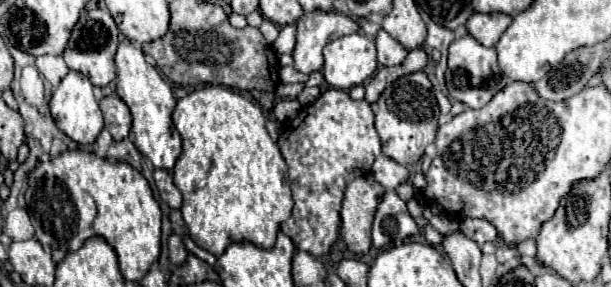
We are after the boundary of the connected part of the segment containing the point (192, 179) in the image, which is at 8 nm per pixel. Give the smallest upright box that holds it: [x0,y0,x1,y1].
[172,86,294,256]

